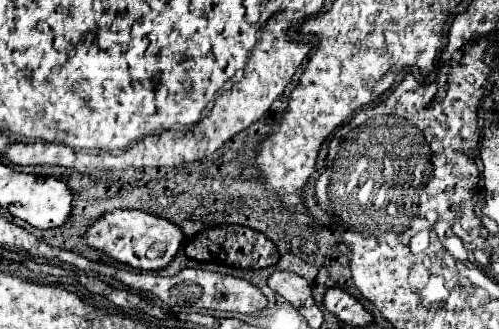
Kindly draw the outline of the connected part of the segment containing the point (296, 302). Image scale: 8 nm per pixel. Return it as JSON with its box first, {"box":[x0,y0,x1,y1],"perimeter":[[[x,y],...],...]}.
{"box":[268,272,312,310],"perimeter":[[[274,272],[268,280],[268,286],[284,300],[288,300],[296,310],[300,310],[312,296],[310,284],[302,276],[292,272]]]}

